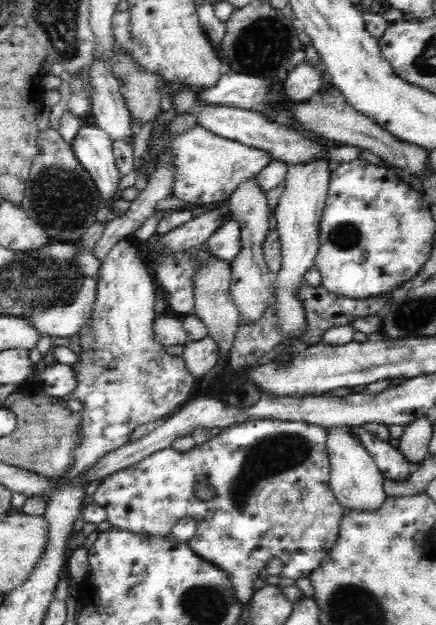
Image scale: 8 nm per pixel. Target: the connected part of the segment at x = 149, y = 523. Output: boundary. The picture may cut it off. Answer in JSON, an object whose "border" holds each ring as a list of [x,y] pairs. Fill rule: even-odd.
{"border":[[[253,418],[251,421],[222,429],[221,433],[193,450],[181,453],[170,446],[104,477],[95,490],[93,499],[96,505],[107,511],[111,526],[143,536],[166,536],[181,518],[189,516],[194,519],[196,534],[188,544],[199,557],[227,573],[237,599],[245,607],[255,592],[253,583],[259,578],[269,559],[278,557],[283,562],[279,577],[297,580],[310,577],[310,573],[319,567],[320,562],[336,544],[344,508],[338,503],[330,486],[327,431],[328,428],[309,422]],[[277,479],[292,483],[303,493],[301,503],[305,513],[303,521],[297,525],[277,525],[259,515],[257,491]],[[195,483],[208,483],[214,489],[215,497],[207,501],[199,500],[197,494],[193,493]]]}

